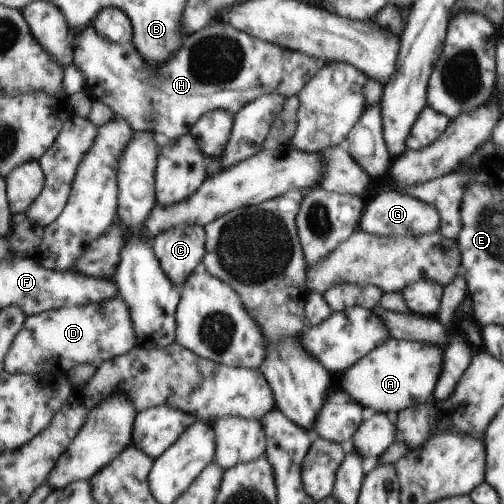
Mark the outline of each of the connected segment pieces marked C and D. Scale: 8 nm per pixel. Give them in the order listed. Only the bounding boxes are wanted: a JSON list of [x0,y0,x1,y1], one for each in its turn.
[[152,227,205,287],[3,296,136,375]]

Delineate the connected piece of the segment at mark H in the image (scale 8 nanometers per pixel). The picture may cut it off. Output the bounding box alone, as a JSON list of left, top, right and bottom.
[71,20,328,139]

